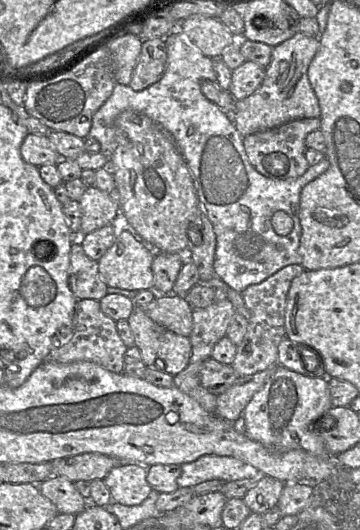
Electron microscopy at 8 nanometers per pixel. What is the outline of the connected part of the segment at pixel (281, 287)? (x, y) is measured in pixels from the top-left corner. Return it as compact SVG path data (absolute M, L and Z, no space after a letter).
M288 265L263 282L248 286L241 294L250 318L243 341L237 345L237 353L231 364L239 377L267 370L278 364L278 348L286 337L285 310L292 280L305 271L302 265Z

